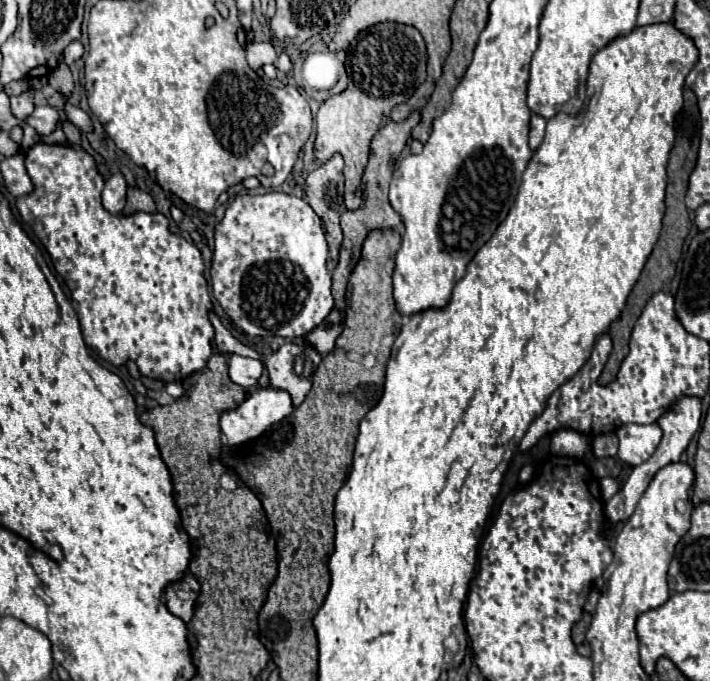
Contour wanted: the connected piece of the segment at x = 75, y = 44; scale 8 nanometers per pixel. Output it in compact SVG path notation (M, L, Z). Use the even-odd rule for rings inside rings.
M71 41L71 43L65 47L65 51L63 51L63 61L65 61L67 65L71 65L71 63L75 63L81 55L83 55L83 45L81 45L81 41Z

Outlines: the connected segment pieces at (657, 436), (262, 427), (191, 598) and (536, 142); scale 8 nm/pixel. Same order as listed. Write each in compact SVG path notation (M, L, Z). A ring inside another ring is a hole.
M625 425L617 429L619 459L629 465L645 463L661 443L661 427L651 425Z
M259 387L247 401L241 403L241 407L221 415L221 431L227 437L227 445L237 449L261 437L273 423L281 421L291 411L293 405L285 391Z
M187 573L185 579L167 587L167 591L165 591L167 609L173 615L177 615L179 619L183 619L185 623L189 623L195 613L195 603L197 603L199 591L201 591L201 585L197 583L197 577Z
M531 115L531 131L529 131L529 147L535 151L541 145L541 139L545 137L545 119L539 115Z

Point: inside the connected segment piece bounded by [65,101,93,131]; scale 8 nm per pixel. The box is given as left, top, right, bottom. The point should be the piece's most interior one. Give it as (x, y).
(76, 114)

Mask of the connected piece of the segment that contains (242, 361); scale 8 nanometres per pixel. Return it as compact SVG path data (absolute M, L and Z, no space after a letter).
M231 355L229 377L233 379L233 383L237 383L245 389L255 389L261 373L263 373L263 363L261 361L241 357L241 355Z

